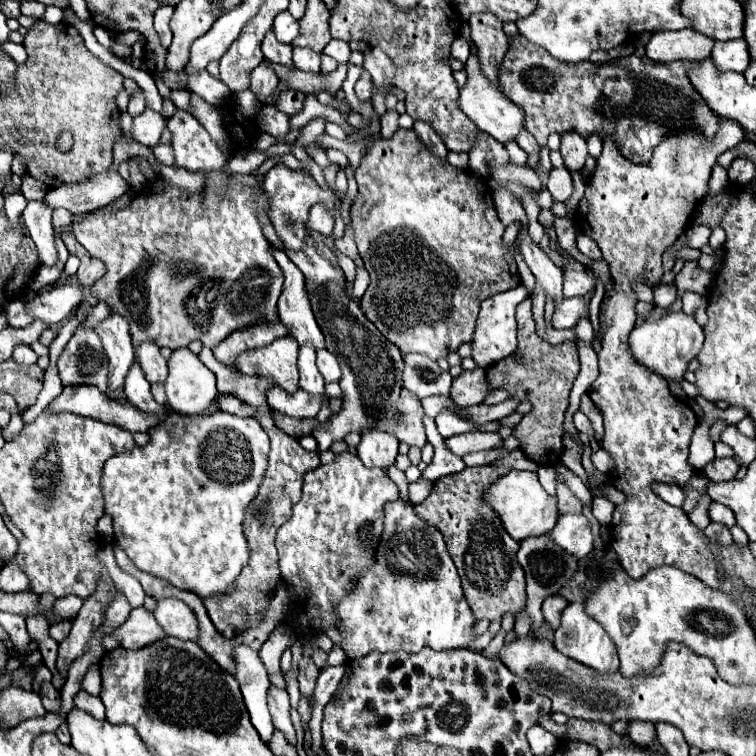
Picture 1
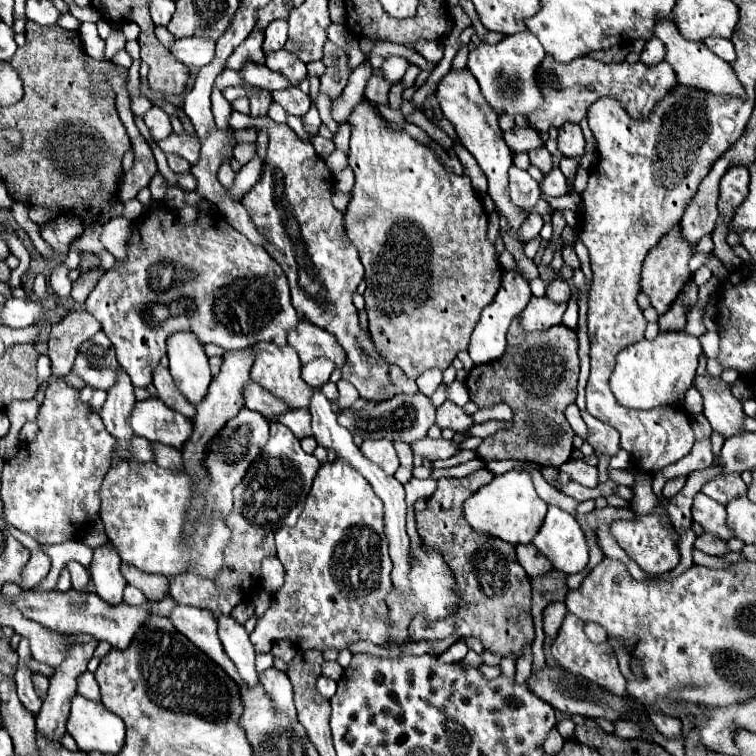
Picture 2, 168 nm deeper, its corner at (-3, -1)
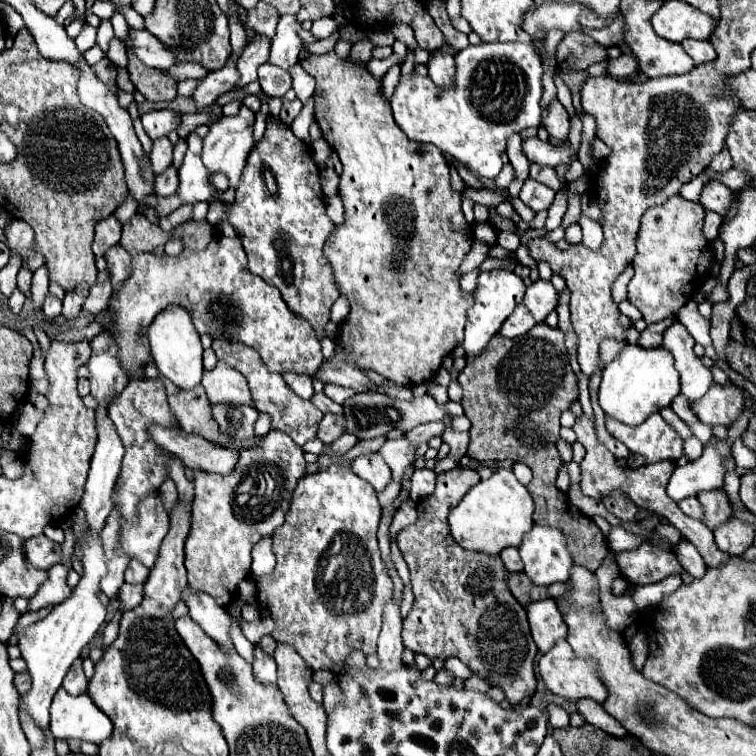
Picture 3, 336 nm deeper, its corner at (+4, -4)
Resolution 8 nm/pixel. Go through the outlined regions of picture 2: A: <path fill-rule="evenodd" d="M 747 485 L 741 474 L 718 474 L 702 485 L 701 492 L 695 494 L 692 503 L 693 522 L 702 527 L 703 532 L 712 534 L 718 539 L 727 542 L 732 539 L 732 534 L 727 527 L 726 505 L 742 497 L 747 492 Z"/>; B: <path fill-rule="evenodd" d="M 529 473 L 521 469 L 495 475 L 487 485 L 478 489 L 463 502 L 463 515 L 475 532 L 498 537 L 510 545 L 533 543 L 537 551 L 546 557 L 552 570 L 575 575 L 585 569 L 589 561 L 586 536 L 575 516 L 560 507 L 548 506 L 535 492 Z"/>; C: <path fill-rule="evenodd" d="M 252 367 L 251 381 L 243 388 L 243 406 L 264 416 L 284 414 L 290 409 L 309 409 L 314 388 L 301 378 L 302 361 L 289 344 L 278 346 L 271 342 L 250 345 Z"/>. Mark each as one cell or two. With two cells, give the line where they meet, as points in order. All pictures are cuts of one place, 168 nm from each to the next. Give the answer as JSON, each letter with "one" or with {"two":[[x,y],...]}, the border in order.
{"A":{"two":[[701,492],[711,496],[725,506]]},"B":{"two":[[548,506],[538,531],[532,537],[532,541]]},"C":{"two":[[252,380],[272,392],[290,408]]}}

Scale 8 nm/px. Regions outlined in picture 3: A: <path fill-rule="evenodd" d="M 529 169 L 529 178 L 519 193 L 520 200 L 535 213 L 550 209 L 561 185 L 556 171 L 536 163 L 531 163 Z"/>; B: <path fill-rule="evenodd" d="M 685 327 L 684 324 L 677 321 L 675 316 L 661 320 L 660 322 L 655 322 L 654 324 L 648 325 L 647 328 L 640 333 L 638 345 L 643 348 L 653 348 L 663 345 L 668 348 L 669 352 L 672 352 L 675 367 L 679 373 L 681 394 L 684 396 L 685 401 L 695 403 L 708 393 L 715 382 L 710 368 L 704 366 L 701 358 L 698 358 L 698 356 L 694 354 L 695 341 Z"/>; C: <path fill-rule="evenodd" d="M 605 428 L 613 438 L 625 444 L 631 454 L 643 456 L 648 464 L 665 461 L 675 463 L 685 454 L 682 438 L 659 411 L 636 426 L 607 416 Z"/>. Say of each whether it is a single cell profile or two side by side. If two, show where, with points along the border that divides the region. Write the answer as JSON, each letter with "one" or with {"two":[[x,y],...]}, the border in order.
{"A":{"two":[[529,178],[537,179],[555,191]]},"B":{"two":[[677,321],[674,321],[663,332],[663,344]]},"C":"one"}

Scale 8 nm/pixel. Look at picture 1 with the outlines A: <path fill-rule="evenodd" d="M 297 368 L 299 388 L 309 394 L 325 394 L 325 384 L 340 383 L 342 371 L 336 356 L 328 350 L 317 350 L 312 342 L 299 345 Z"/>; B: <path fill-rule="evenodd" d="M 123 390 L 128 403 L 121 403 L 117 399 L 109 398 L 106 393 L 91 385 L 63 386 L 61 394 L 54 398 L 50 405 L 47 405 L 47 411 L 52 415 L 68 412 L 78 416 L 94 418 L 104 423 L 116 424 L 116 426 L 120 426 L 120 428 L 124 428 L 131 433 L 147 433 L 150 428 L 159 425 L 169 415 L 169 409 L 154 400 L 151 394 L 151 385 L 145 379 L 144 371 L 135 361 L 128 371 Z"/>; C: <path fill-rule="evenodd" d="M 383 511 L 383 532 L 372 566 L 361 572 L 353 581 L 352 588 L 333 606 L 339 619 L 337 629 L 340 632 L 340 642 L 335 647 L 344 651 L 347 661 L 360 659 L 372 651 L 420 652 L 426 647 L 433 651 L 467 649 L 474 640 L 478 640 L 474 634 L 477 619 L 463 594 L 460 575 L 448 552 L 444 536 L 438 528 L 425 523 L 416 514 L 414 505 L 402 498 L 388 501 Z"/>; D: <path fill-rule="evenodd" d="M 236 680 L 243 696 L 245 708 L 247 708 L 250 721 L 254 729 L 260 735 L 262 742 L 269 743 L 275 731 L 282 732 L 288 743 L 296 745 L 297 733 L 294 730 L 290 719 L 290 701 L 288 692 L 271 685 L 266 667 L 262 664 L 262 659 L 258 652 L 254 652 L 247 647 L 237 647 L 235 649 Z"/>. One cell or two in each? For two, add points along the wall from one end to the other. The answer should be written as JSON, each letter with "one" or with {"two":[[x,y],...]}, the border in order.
{"A":{"two":[[317,350],[315,363],[325,383]]},"B":{"two":[[128,403],[131,403],[146,414],[153,415],[160,421]]},"C":"one","D":{"two":[[271,685],[267,689],[267,705],[271,716],[271,723],[275,730]]}}

